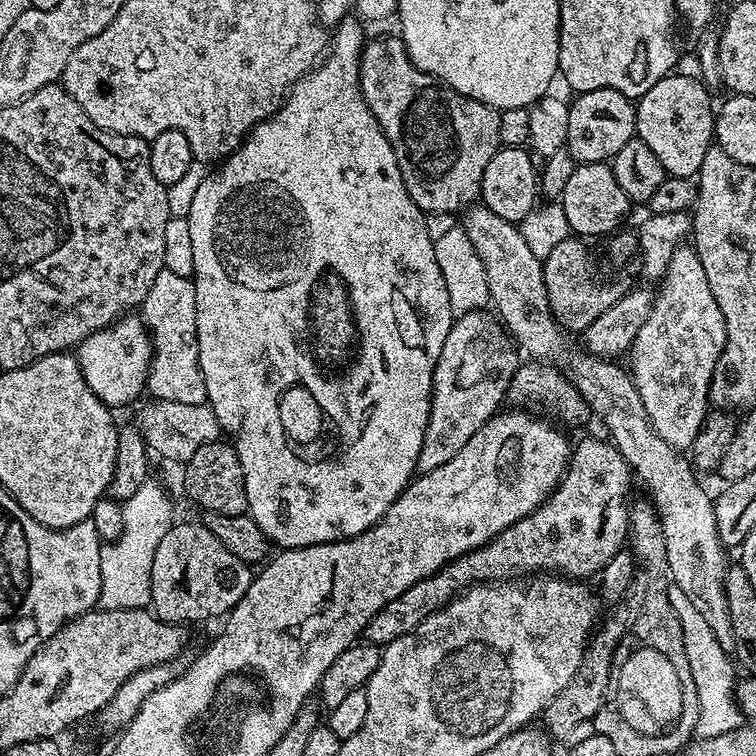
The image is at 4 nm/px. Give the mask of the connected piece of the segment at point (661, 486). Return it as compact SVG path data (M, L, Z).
M483 206L469 207L462 219L464 232L470 242L474 242L478 258L482 258L491 303L494 308L496 304L495 311L519 355L532 362L557 362L589 409L604 419L611 443L615 444L622 458L626 458L635 479L648 484L652 494L650 502L660 516L662 534L666 538L667 575L672 576L671 583L690 597L698 614L702 614L710 630L714 630L718 642L731 646L734 634L724 589L724 579L730 567L729 553L718 534L713 497L708 497L707 490L696 481L698 476L689 457L670 447L656 433L648 420L646 406L642 406L642 394L638 394L631 375L616 365L619 363L591 355L579 343L568 341L569 333L560 327L548 301L543 263L534 258L519 227L506 218L498 218L498 214Z

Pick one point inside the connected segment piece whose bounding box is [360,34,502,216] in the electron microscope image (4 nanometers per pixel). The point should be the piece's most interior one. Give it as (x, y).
(443, 141)

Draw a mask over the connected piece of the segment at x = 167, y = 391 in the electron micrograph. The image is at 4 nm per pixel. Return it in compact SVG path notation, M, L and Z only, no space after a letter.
M165 268L154 278L142 305L142 319L152 337L152 361L148 367L146 392L151 399L207 404L206 382L198 358L196 325L196 281Z

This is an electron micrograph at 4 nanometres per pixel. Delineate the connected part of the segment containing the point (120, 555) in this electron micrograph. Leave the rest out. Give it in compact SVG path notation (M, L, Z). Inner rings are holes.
M149 478L129 500L123 501L122 508L124 513L120 516L121 528L116 541L105 543L100 549L102 584L98 604L106 610L147 609L152 603L154 550L158 550L158 542L166 538L174 523L172 500L162 485Z

